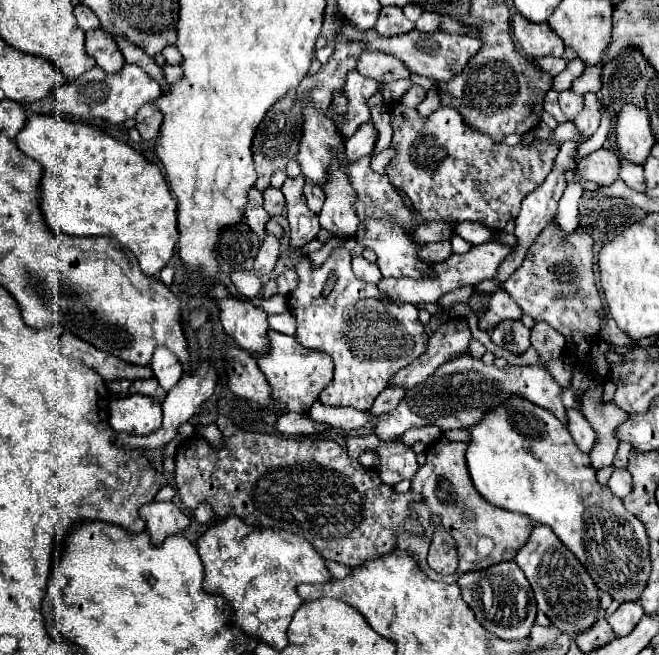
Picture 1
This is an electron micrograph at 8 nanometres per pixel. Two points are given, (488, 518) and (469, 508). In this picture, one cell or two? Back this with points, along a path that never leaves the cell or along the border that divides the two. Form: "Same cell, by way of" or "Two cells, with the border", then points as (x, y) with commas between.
Same cell, by way of (479, 511)

